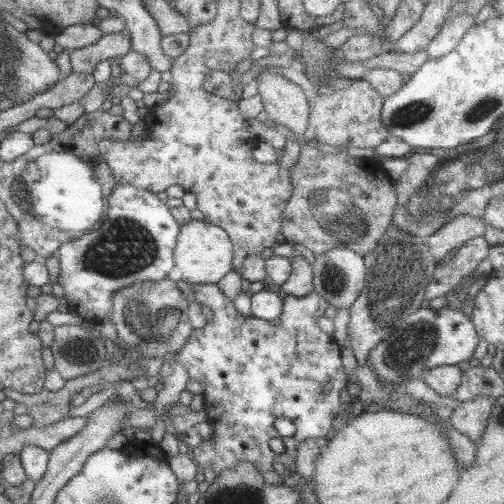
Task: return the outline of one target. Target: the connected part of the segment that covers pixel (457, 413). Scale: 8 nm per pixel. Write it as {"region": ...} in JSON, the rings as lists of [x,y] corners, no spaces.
{"region":[[[474,398],[473,400],[460,401],[453,409],[450,425],[478,443],[488,425],[492,407],[495,400],[492,398]]]}

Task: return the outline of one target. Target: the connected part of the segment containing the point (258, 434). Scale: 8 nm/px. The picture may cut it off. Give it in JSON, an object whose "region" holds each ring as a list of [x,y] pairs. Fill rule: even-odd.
{"region":[[[194,284],[191,286],[194,291],[194,298],[201,304],[209,306],[212,311],[214,311],[214,316],[212,320],[206,323],[206,326],[203,326],[199,329],[193,329],[190,338],[186,341],[186,344],[171,357],[172,362],[178,362],[182,364],[187,370],[189,378],[192,381],[198,381],[204,384],[204,409],[206,415],[208,415],[208,424],[206,428],[211,430],[212,436],[216,435],[216,438],[212,439],[207,436],[200,446],[192,448],[194,460],[200,466],[202,470],[206,466],[212,468],[216,475],[219,475],[224,471],[224,469],[230,469],[230,467],[236,467],[240,461],[248,461],[256,465],[256,469],[260,472],[262,482],[272,484],[273,486],[280,486],[284,484],[285,481],[274,469],[274,462],[281,462],[289,470],[290,474],[294,474],[296,471],[296,457],[298,444],[307,440],[308,438],[324,438],[330,437],[333,433],[332,430],[332,421],[335,416],[340,412],[340,393],[347,386],[347,375],[345,374],[345,369],[343,368],[343,363],[341,360],[341,350],[342,348],[335,341],[335,339],[330,336],[328,333],[322,332],[320,326],[318,326],[318,319],[324,316],[324,311],[328,308],[328,301],[324,297],[320,296],[316,291],[310,292],[308,296],[304,298],[298,298],[290,294],[284,294],[284,304],[282,304],[282,312],[279,316],[280,321],[278,323],[270,323],[270,321],[264,320],[262,318],[256,318],[254,315],[243,315],[241,312],[236,310],[234,302],[228,298],[228,296],[222,293],[222,290],[218,287],[217,284]],[[278,418],[290,419],[294,425],[296,425],[296,433],[290,438],[280,438],[279,434],[274,427],[274,422]],[[280,438],[284,442],[285,451],[277,454],[270,447],[270,440]]]}

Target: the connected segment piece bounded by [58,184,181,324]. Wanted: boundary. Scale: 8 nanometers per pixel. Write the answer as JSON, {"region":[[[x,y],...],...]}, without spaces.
{"region":[[[116,185],[108,197],[109,215],[99,228],[85,232],[72,242],[67,242],[58,251],[62,255],[60,283],[64,286],[71,310],[92,323],[102,323],[110,318],[112,294],[130,284],[150,280],[158,282],[169,275],[174,266],[174,248],[180,234],[181,224],[172,216],[171,205],[156,194],[134,185]]]}

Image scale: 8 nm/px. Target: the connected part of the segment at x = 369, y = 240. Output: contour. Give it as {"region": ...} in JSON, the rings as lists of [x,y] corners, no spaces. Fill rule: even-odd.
{"region":[[[304,144],[294,169],[290,169],[290,181],[294,192],[288,200],[282,216],[281,232],[291,244],[298,243],[310,249],[314,255],[324,254],[332,248],[350,248],[360,256],[370,254],[386,230],[393,224],[394,209],[398,204],[396,182],[382,171],[378,159],[353,158],[346,152],[325,154],[318,144]]]}

